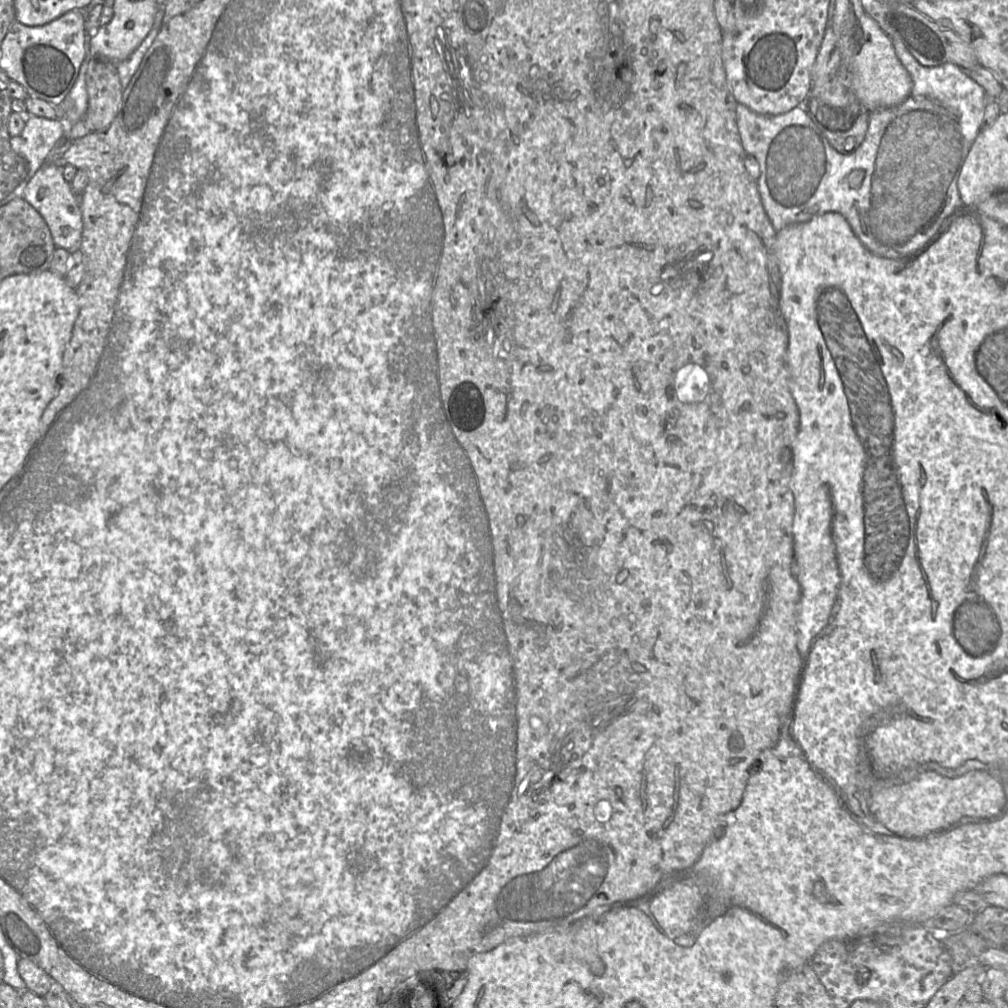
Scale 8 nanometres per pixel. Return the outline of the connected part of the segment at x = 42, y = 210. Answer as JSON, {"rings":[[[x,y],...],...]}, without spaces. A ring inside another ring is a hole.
{"rings":[[[45,163],[31,178],[28,179],[27,184],[23,189],[22,199],[27,201],[44,218],[50,229],[56,248],[63,248],[71,253],[80,250],[83,219],[81,214],[81,205],[77,204],[77,197],[72,190],[71,184],[65,180],[62,168],[63,167],[54,164]]]}

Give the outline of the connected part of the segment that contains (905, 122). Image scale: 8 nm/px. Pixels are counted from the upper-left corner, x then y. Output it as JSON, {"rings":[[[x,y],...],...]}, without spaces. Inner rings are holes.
{"rings":[[[896,38],[890,39],[893,43],[898,59],[912,78],[912,91],[907,99],[899,105],[876,109],[869,112],[868,128],[865,138],[856,151],[851,154],[842,154],[835,150],[803,106],[795,107],[783,114],[770,116],[756,113],[745,105],[737,105],[736,121],[741,142],[747,156],[752,156],[759,164],[760,174],[757,179],[758,191],[764,210],[777,232],[790,224],[806,222],[815,216],[828,212],[837,212],[848,221],[854,234],[870,252],[884,258],[902,259],[909,257],[924,248],[936,235],[944,220],[953,214],[958,208],[963,206],[958,190],[958,178],[965,159],[967,158],[977,135],[982,129],[984,109],[986,103],[991,99],[988,99],[985,90],[969,76],[968,71],[965,71],[952,63],[945,63],[936,67],[922,66],[910,54],[910,52],[907,51],[900,40],[897,40]],[[853,170],[862,170],[865,172],[864,179],[861,185],[857,188],[851,187],[848,182],[848,175]]]}

